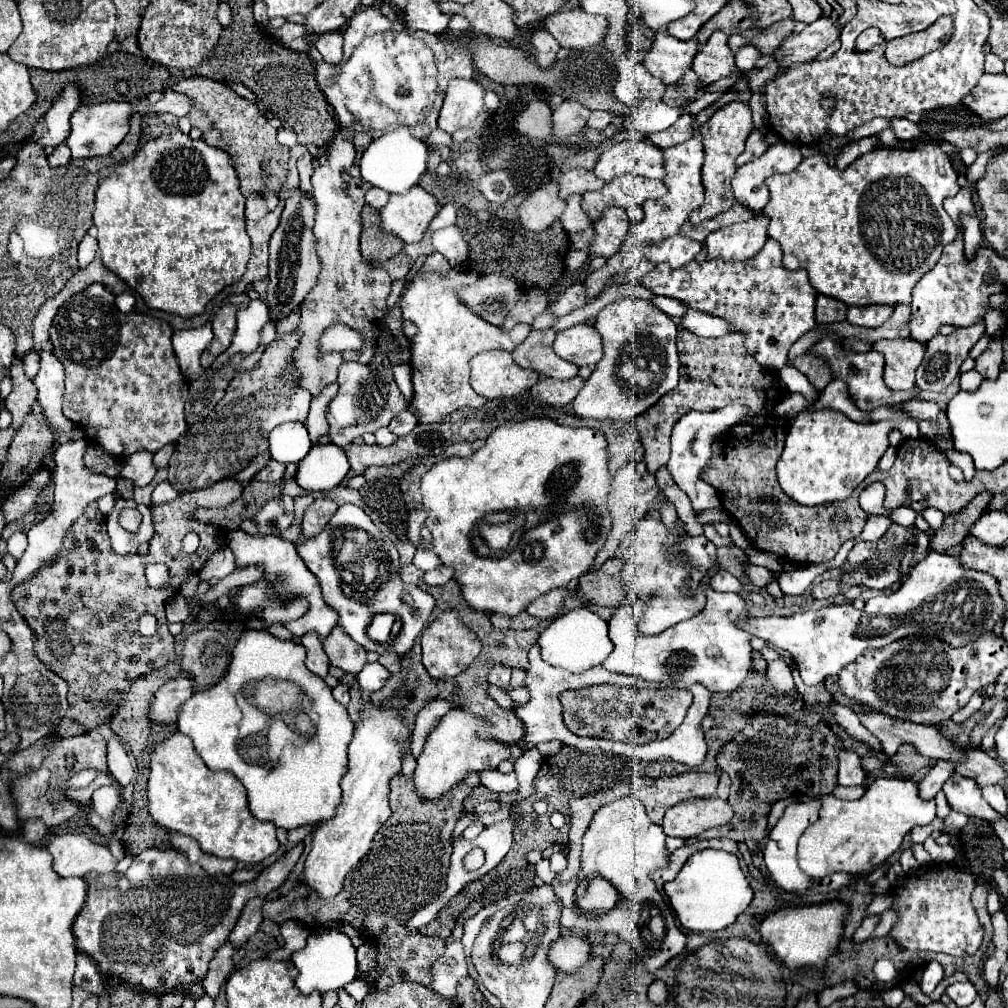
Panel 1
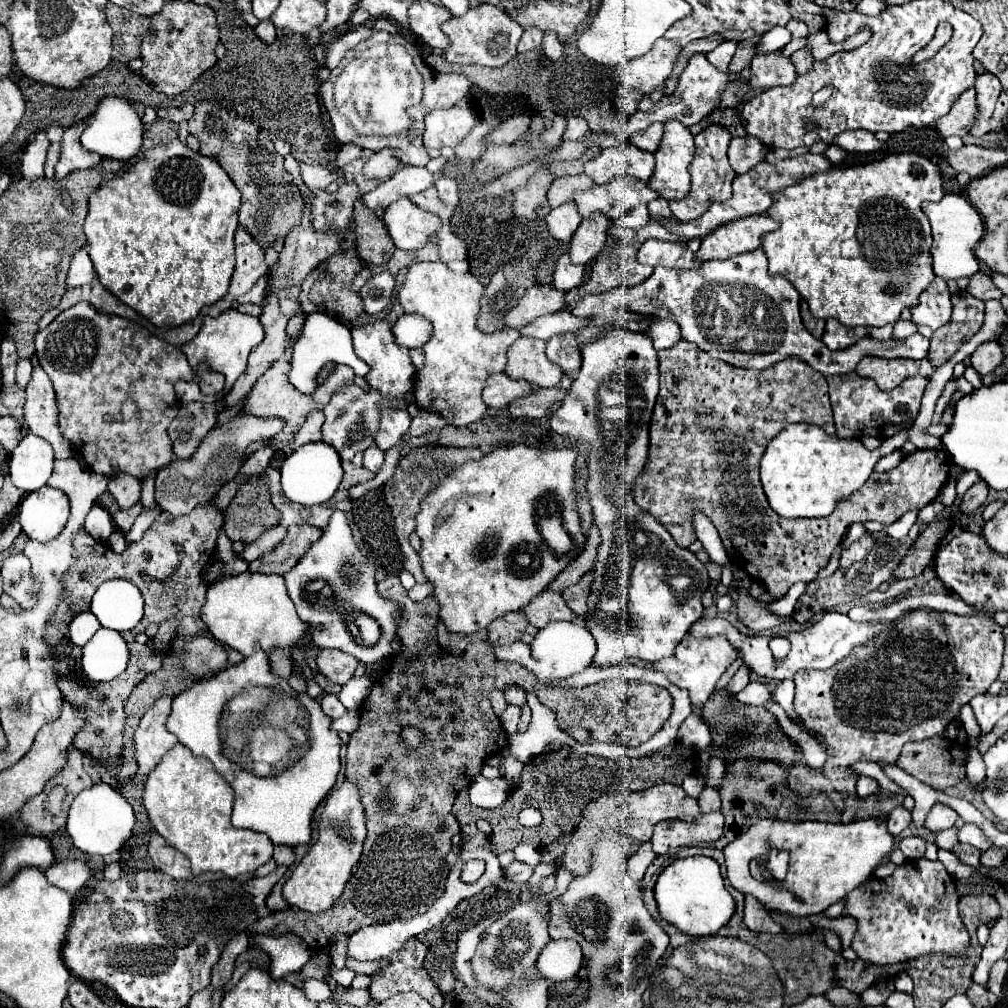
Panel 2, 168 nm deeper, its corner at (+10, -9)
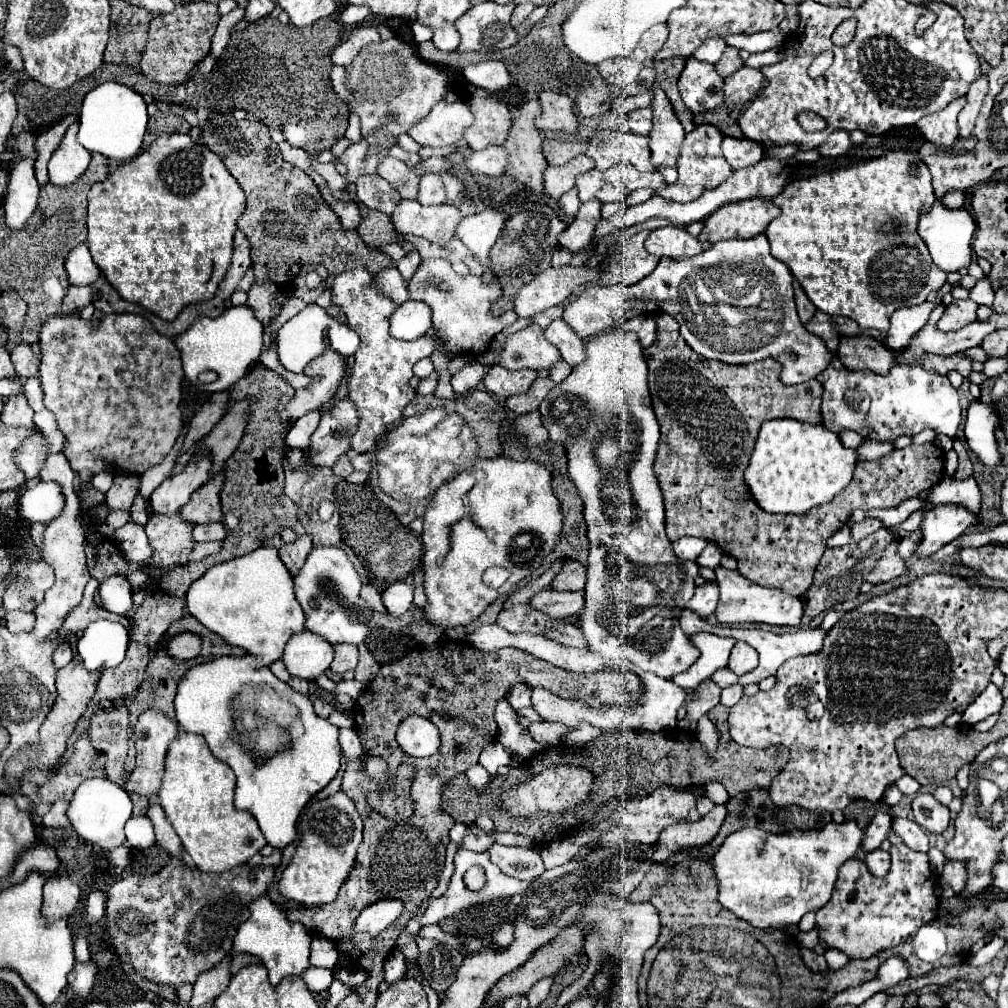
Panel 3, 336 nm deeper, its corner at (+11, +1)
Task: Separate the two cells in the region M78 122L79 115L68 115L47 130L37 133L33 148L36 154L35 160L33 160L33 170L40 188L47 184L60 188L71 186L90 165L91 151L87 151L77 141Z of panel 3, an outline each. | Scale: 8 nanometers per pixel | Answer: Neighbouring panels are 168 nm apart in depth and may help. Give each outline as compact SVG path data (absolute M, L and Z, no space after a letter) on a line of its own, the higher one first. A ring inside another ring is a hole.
M68 115L61 119L55 125L51 125L47 130L37 133L36 143L34 144L34 152L36 154L33 160L33 170L36 182L40 188L49 184L47 175L47 165L49 159L52 158L54 151L64 138L64 134L68 127L79 122L79 115Z
M78 123L68 127L60 145L49 159L47 175L49 184L55 187L71 186L90 165L91 151L87 151L77 141L78 130Z

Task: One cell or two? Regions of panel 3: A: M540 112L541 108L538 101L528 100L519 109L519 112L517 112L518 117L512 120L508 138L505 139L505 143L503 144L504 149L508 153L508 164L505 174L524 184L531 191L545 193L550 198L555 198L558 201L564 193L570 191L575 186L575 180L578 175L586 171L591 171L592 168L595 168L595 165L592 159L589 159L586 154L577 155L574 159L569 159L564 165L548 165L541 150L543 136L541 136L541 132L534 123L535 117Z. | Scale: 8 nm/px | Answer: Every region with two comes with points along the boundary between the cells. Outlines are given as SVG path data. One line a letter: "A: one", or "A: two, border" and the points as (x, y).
A: two, border (548, 165), (542, 174), (543, 192)

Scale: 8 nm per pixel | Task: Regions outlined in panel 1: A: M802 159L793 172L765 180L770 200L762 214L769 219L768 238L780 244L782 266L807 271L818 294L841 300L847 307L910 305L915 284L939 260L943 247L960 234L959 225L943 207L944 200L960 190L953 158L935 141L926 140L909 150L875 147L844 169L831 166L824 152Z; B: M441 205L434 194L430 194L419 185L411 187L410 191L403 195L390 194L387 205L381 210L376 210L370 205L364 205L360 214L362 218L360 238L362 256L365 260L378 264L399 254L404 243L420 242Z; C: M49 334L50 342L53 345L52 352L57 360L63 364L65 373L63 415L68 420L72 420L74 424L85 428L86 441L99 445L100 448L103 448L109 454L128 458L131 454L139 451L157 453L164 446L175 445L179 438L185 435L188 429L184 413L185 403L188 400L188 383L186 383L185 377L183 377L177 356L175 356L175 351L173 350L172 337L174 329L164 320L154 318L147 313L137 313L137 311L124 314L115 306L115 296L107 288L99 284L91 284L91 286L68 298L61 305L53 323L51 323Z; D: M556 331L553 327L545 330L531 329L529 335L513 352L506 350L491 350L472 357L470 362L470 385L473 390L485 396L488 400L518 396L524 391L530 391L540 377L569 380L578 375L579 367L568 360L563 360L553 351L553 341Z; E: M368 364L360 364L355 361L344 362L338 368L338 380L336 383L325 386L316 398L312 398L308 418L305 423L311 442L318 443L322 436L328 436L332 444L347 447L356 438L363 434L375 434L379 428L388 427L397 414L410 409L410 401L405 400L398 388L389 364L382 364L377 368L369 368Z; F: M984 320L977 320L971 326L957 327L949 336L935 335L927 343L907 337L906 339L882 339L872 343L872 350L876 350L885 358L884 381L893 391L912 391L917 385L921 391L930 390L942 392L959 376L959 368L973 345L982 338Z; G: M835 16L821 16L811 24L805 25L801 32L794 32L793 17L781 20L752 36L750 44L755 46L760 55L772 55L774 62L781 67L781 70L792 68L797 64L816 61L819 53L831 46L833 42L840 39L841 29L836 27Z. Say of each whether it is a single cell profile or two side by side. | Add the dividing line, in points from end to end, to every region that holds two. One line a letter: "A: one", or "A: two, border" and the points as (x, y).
A: one
B: two, border (380, 210), (380, 226), (385, 231), (396, 235), (403, 243)
C: one
D: two, border (510, 353), (512, 359), (520, 367), (533, 369), (540, 376)
E: two, border (336, 383), (338, 384), (338, 389), (330, 400), (325, 412), (329, 426), (328, 435)
F: two, border (926, 343), (922, 359), (915, 371), (915, 385)
G: two, border (793, 32), (779, 45), (772, 55)

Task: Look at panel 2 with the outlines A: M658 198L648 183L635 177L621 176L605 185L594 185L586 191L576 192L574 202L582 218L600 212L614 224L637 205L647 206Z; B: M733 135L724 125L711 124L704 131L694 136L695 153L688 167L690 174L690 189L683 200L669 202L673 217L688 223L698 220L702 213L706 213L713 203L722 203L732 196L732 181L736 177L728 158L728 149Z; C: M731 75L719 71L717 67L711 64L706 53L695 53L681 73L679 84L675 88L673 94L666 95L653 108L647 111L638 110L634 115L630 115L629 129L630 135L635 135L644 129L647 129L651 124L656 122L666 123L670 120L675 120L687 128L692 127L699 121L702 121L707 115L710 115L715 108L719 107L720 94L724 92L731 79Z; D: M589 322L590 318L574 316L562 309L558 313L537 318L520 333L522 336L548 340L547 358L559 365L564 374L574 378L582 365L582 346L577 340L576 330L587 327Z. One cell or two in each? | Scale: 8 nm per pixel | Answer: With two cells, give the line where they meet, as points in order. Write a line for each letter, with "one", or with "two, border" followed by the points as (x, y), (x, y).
A: one
B: one
C: one
D: two, border (575, 332), (557, 333), (548, 340)

